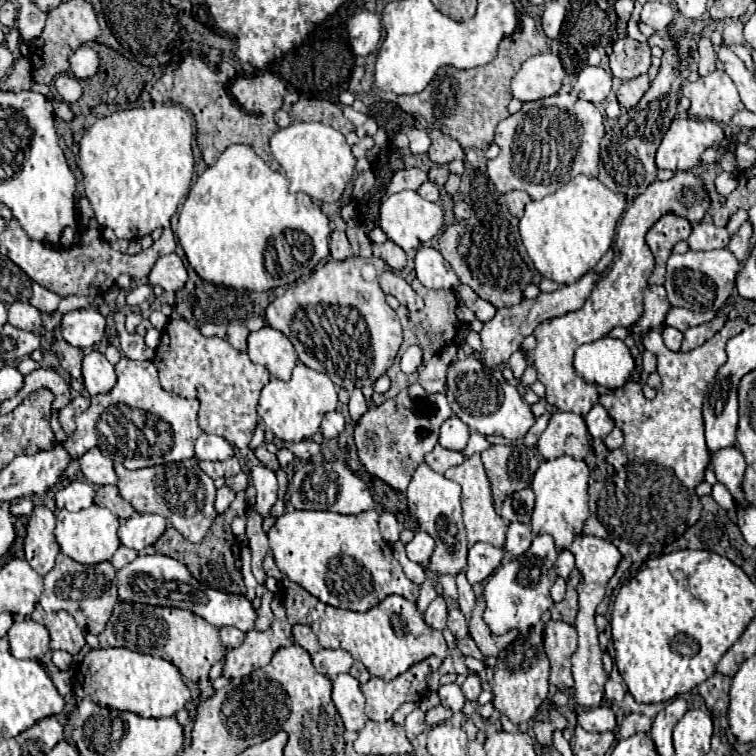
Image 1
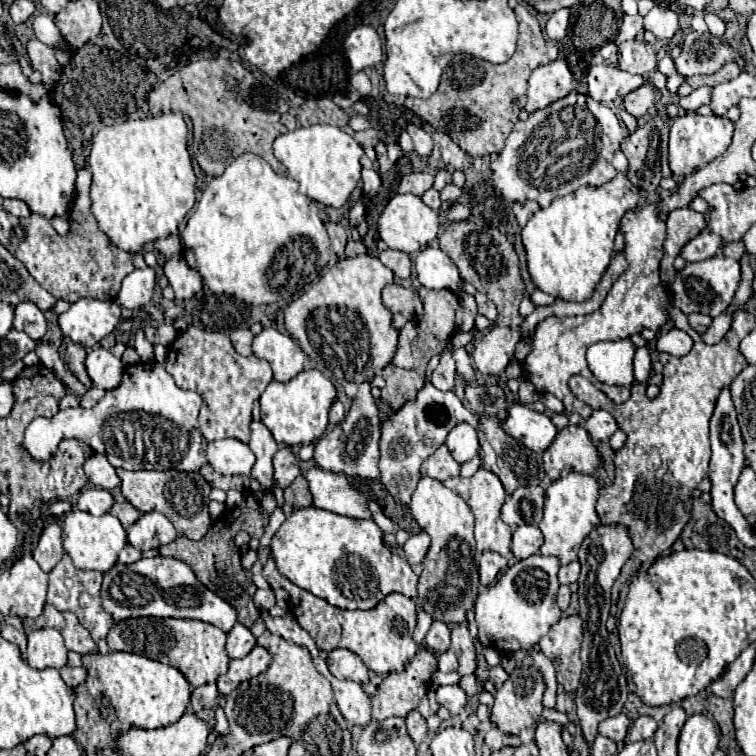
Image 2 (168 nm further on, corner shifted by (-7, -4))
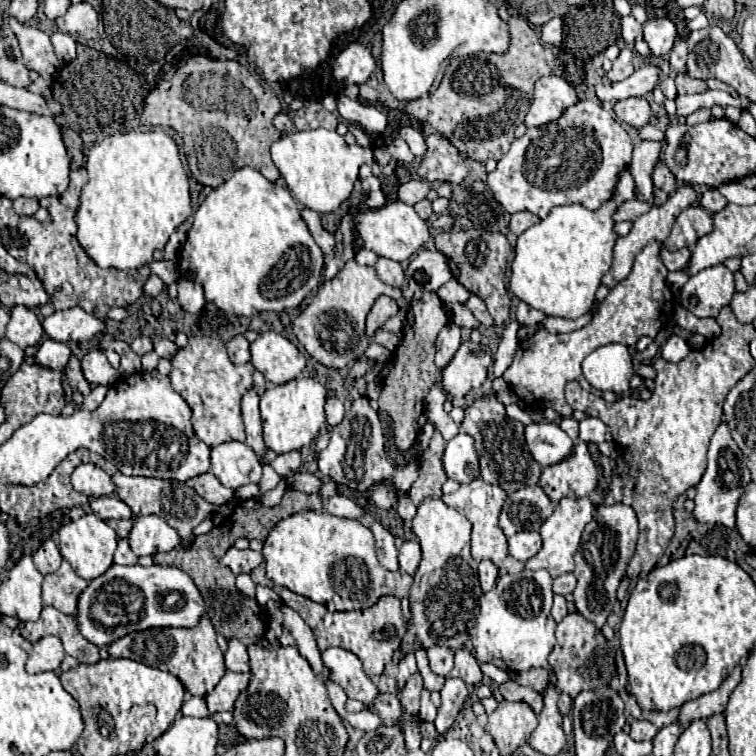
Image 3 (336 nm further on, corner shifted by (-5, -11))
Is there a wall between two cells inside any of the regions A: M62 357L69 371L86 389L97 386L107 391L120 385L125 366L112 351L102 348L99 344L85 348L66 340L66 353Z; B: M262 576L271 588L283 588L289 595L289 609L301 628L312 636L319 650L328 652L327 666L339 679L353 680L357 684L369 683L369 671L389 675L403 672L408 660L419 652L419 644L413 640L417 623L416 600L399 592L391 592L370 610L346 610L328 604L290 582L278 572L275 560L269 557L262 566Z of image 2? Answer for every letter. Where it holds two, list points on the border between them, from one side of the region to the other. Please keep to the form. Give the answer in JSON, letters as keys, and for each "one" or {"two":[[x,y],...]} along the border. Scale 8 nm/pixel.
{"A":{"two":[[88,348],[84,365],[93,385]]},"B":{"two":[[329,653],[335,647],[351,649],[369,670]]}}

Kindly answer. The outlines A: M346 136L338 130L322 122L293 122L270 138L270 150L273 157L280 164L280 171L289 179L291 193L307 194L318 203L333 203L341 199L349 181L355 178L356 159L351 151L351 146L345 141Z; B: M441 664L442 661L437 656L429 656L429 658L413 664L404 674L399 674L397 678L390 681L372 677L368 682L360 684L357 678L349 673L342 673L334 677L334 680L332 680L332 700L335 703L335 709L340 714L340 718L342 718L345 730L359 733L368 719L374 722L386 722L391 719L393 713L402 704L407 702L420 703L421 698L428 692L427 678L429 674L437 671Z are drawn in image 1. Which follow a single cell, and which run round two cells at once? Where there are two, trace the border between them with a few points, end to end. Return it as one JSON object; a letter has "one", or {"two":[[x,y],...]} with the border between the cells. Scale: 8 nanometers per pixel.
{"A":"one","B":{"two":[[360,684],[359,689],[365,698],[363,711],[368,718]]}}

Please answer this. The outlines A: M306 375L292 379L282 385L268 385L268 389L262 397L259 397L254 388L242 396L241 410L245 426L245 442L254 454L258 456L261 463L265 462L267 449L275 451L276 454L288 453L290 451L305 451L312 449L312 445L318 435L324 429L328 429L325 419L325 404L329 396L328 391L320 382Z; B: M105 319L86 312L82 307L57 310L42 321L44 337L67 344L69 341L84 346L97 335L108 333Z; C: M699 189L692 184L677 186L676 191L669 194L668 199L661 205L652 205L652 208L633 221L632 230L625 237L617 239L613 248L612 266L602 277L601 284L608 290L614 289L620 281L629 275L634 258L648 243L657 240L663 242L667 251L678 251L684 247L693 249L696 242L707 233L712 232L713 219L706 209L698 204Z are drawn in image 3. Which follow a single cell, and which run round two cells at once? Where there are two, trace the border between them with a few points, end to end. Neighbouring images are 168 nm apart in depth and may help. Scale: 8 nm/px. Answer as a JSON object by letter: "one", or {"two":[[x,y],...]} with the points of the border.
{"A":{"two":[[259,397],[258,409],[262,423],[262,437],[263,443],[267,448]]},"B":"one","C":{"two":[[697,203],[688,206],[675,219],[669,234],[662,241]]}}

